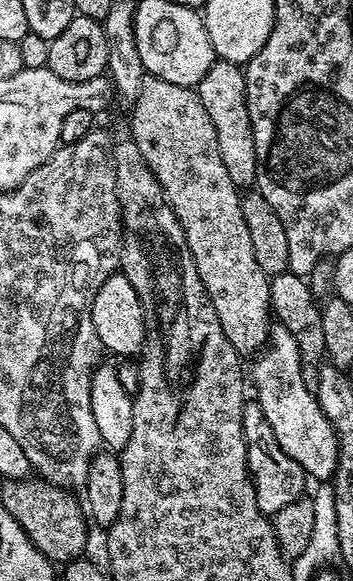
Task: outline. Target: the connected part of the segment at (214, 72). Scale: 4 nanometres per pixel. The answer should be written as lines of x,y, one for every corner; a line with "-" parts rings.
220,58
214,59
211,70
203,74
195,89
199,102
207,110
207,118
211,118
211,126
215,126
215,142
219,146
219,158
223,158
223,166
231,182
239,190
249,190
257,183
257,159
255,158
255,134
251,130
251,114
247,110
247,82
242,65
232,64

